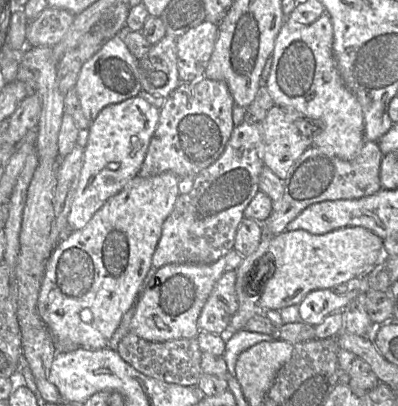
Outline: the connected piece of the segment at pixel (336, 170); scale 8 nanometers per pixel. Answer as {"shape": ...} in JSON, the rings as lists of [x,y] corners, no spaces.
{"shape":[[[364,139],[359,154],[352,160],[343,160],[329,149],[311,146],[295,161],[285,180],[281,200],[274,205],[270,216],[262,223],[264,232],[278,235],[308,206],[327,200],[359,199],[382,189],[380,165],[382,153],[377,142]]]}

